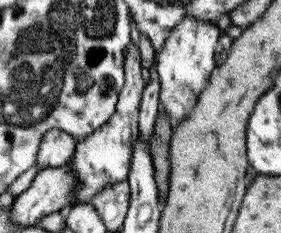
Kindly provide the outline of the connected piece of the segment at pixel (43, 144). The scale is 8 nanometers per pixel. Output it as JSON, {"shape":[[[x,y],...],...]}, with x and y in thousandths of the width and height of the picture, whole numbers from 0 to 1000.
{"shape":[[[174,554],[142,609],[128,704],[142,730],[256,687],[278,597],[210,554]]]}

